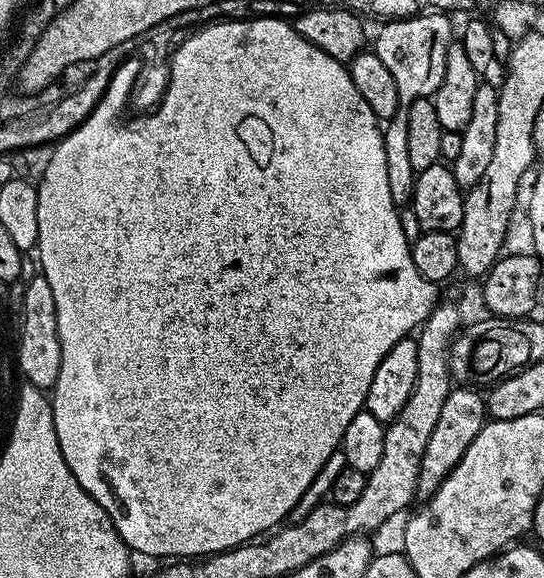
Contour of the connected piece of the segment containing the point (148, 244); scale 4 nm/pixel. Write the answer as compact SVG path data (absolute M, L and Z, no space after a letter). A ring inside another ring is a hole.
M234 17L229 21L208 22L201 29L190 34L194 33L195 35L188 36L175 51L172 51L170 84L164 96L167 107L163 108L162 115L154 115L153 121L144 121L141 127L128 127L125 128L124 133L120 132L119 127L114 123L113 115L117 106L121 106L121 98L124 97L130 84L128 69L124 65L119 67L110 79L107 94L103 96L101 103L94 106L92 114L65 139L58 140L56 146L49 152L48 167L44 169L42 177L36 183L40 213L36 256L38 255L38 263L42 266L39 267L40 273L52 289L52 301L56 301L56 325L62 354L60 377L56 377L56 385L52 388L54 428L56 437L60 441L60 453L64 453L64 461L68 469L72 469L76 481L80 481L82 488L106 510L112 525L118 530L126 546L131 552L138 554L139 551L142 555L209 557L219 555L221 551L232 551L244 543L273 532L301 501L304 491L315 480L316 473L323 468L328 457L341 448L344 429L348 429L352 417L356 417L356 413L360 413L366 406L368 385L372 385L372 376L376 373L376 369L380 369L380 361L388 357L396 341L407 338L415 328L425 323L440 302L439 284L428 281L414 269L414 262L410 256L412 243L409 238L406 240L406 231L402 228L401 217L398 216L399 204L392 201L392 189L388 189L388 165L384 161L384 141L382 140L383 128L372 113L372 109L368 109L368 101L364 101L356 85L352 85L347 64L328 57L328 53L312 45L312 41L304 41L304 37L296 33L293 22L282 17Z

